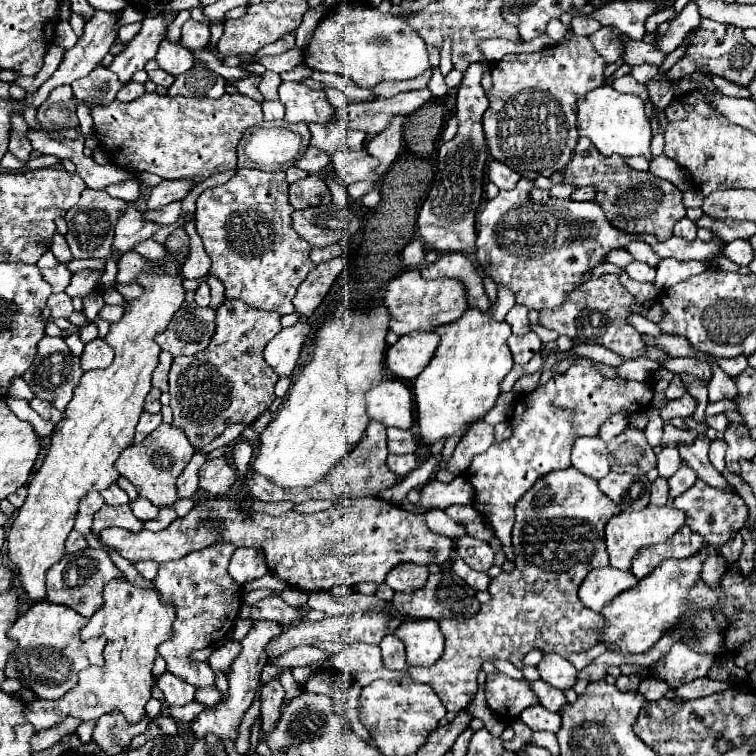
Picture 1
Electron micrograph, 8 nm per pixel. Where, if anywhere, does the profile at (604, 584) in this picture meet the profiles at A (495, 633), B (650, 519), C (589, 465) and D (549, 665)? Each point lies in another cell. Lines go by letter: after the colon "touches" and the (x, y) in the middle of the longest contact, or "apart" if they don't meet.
A: touches (580, 585)
B: touches (618, 568)
C: apart
D: apart

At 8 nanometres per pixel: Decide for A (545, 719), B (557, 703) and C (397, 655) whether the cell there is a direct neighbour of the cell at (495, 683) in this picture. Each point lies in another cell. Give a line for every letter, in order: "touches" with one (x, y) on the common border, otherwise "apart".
A: touches (526, 708)
B: touches (534, 692)
C: apart

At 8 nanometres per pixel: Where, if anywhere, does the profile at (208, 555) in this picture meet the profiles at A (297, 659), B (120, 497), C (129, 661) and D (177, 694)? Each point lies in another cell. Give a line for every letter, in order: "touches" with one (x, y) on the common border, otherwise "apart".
A: apart
B: apart
C: touches (171, 624)
D: touches (181, 678)

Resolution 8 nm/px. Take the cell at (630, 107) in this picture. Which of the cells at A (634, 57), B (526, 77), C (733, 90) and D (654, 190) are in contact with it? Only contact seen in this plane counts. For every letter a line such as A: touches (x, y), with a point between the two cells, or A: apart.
A: apart
B: touches (577, 106)
C: apart
D: touches (598, 151)

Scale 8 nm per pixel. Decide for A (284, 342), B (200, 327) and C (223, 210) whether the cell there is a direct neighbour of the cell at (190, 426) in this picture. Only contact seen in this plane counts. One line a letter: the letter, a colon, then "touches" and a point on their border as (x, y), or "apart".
A: touches (264, 357)
B: touches (208, 343)
C: touches (254, 307)

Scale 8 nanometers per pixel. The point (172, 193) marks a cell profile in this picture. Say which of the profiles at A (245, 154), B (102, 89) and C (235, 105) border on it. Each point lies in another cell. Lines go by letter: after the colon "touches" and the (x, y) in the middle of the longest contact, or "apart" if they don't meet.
A: apart
B: apart
C: touches (181, 178)

